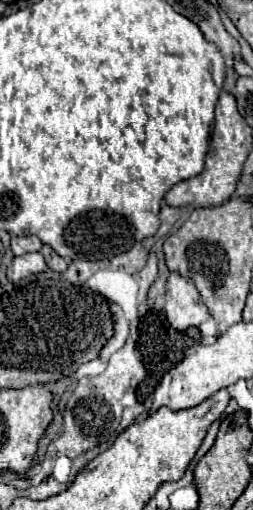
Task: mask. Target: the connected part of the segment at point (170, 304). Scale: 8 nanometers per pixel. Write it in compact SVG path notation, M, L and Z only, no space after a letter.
M172 273L168 277L166 295L166 319L172 329L186 331L188 327L196 327L210 317L194 283L182 275Z

